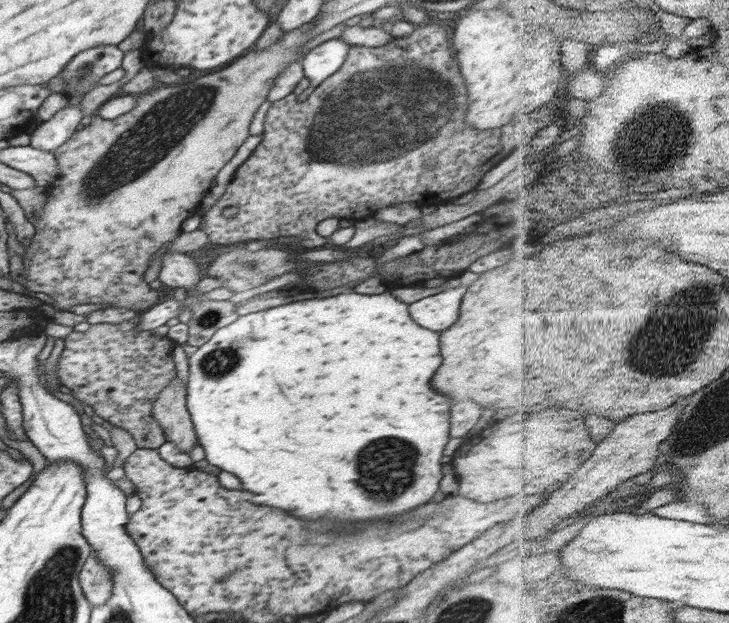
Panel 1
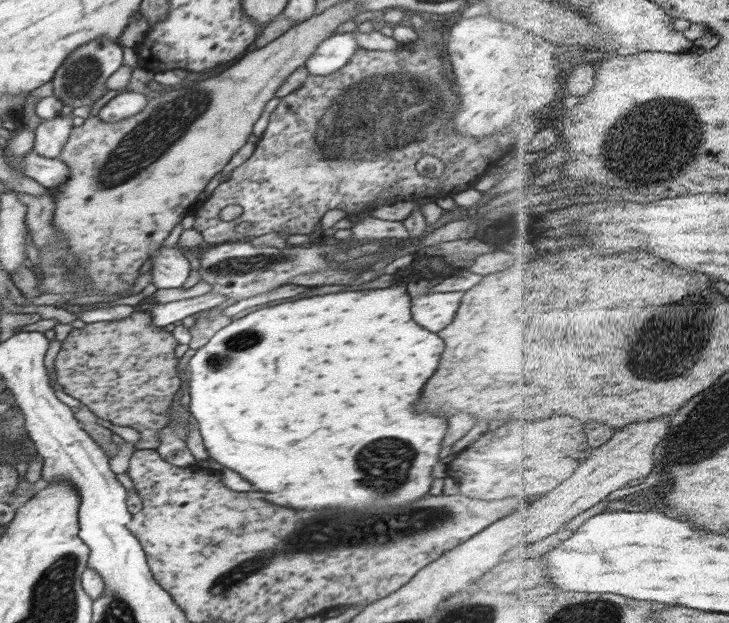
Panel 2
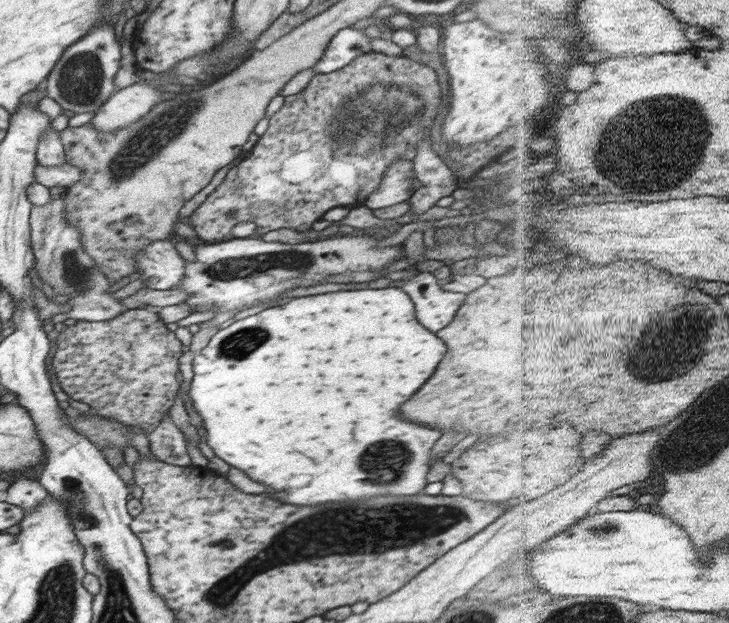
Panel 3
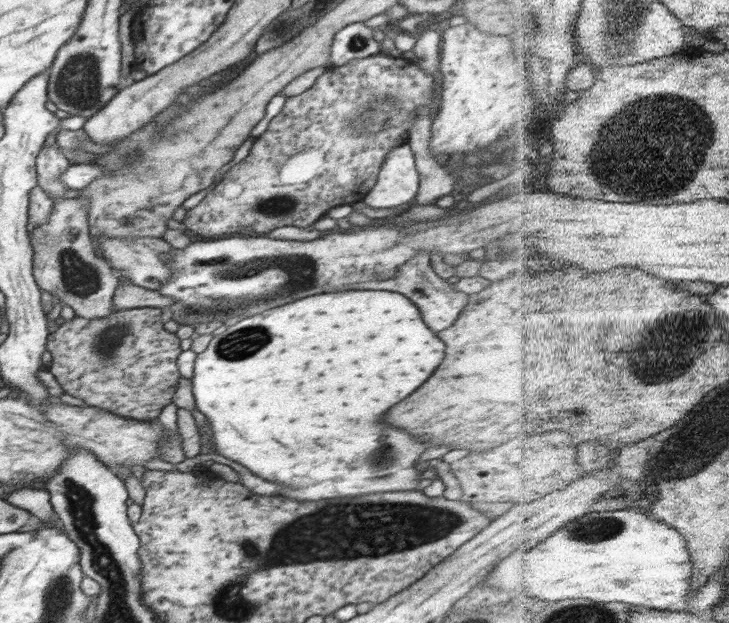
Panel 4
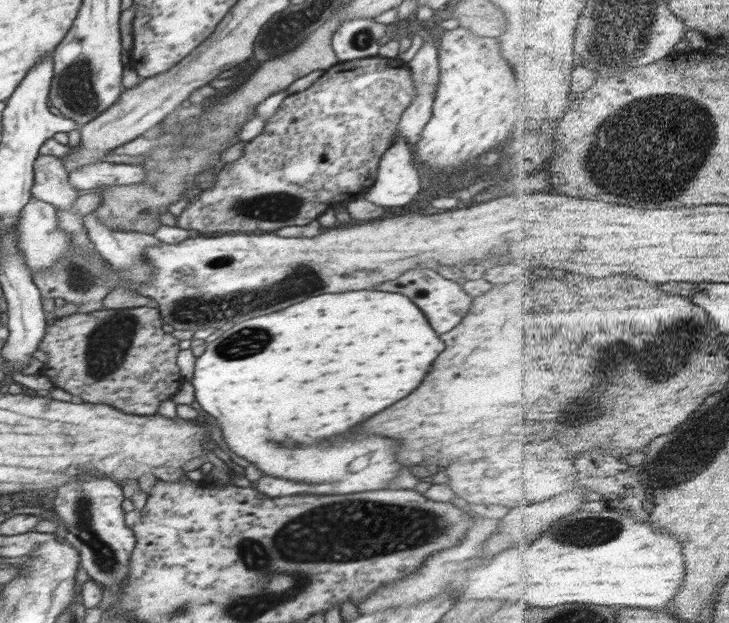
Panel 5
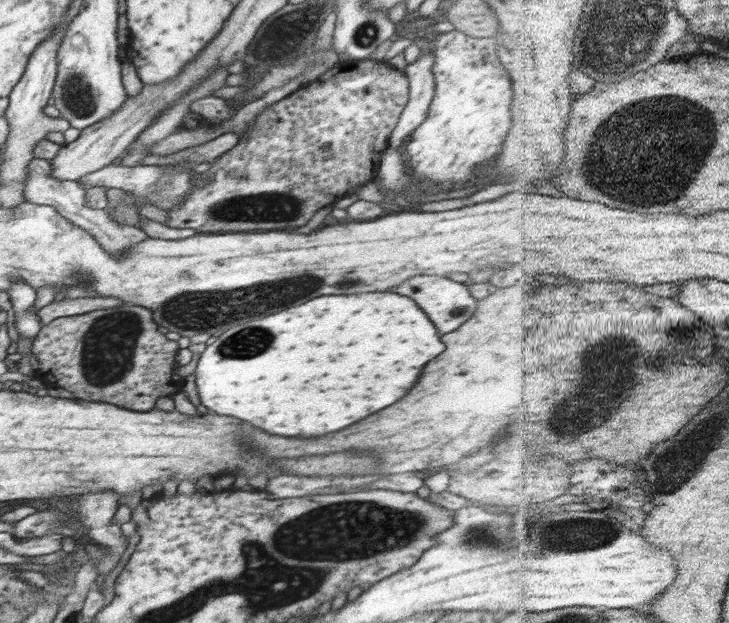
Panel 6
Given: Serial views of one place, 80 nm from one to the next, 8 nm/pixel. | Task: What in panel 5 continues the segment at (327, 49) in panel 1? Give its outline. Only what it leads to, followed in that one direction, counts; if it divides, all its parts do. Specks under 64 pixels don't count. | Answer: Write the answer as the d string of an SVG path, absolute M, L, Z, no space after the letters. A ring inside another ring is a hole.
M354 18L342 22L333 32L331 45L340 63L378 55L380 38L388 26L372 18Z

